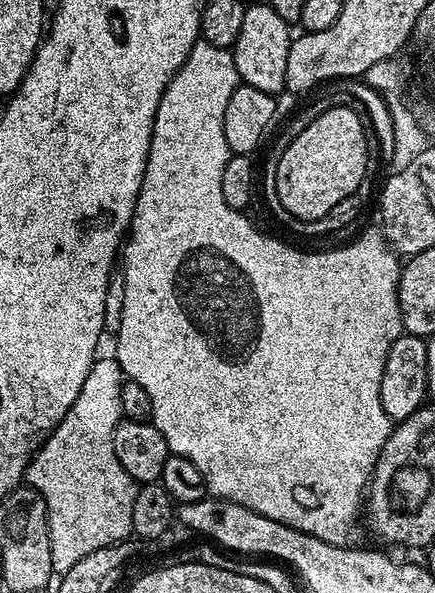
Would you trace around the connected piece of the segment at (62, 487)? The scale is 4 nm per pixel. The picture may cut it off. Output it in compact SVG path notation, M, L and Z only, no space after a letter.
M115 357L97 358L90 373L86 373L86 381L78 393L78 401L70 405L70 413L62 417L60 424L49 433L44 444L36 450L36 454L28 463L27 486L39 493L48 510L53 572L63 573L74 569L74 565L78 565L82 557L87 557L97 549L124 543L132 535L134 497L138 484L132 480L130 473L126 473L126 469L122 469L122 465L118 465L118 457L114 457L114 429L122 418L120 398L125 381L124 370L118 365Z

